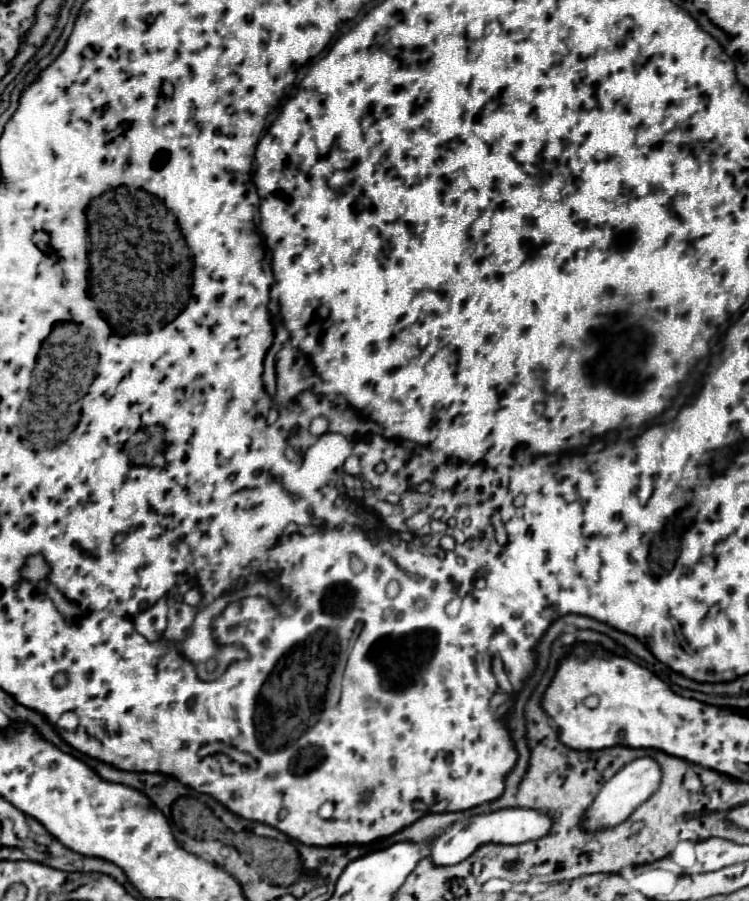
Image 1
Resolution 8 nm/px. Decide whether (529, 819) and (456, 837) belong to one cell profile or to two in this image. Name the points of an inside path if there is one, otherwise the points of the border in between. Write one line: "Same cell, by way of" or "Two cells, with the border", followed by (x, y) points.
Same cell, by way of (493, 828)

